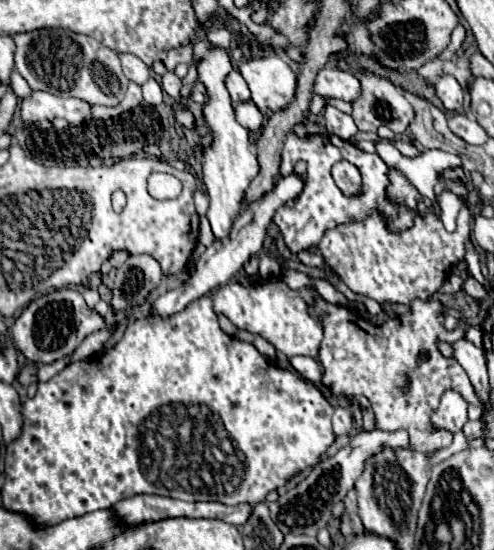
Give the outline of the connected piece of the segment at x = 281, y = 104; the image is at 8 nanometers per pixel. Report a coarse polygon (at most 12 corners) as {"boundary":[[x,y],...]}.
{"boundary":[[274,54],[240,74],[262,112],[294,100],[296,72]]}

